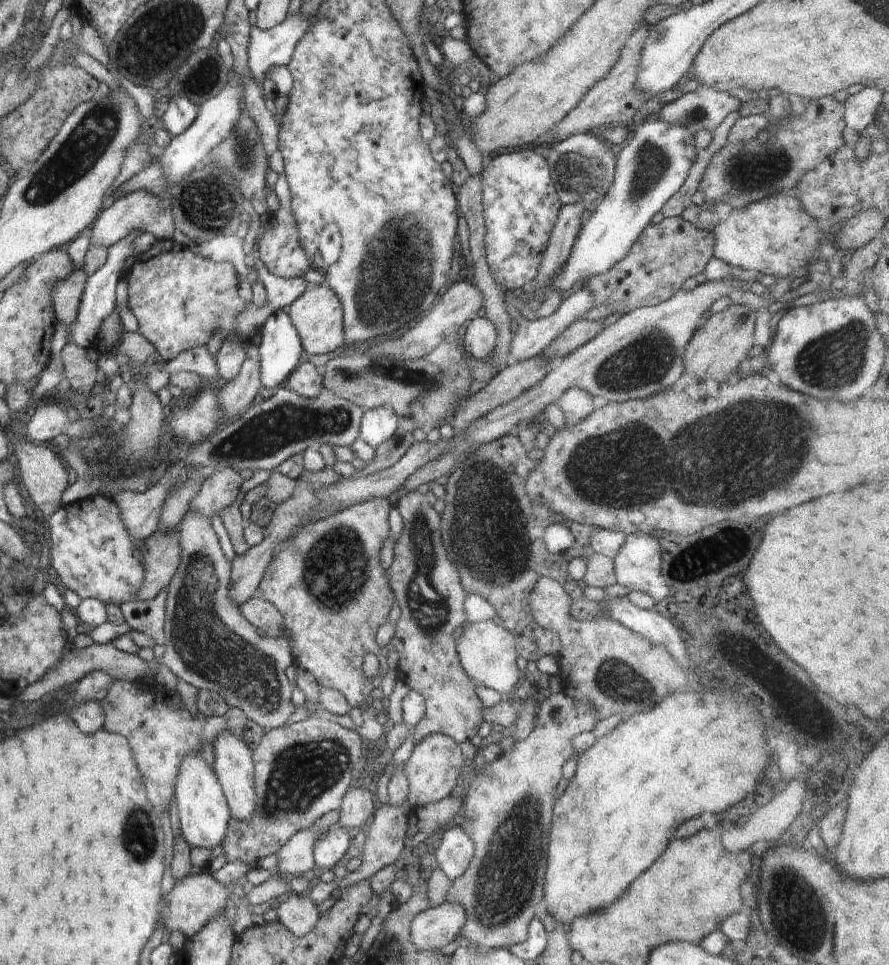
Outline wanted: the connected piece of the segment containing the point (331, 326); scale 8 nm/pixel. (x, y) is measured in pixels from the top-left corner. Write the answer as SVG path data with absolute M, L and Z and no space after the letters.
M311 284L306 292L296 298L286 309L292 324L296 327L302 348L308 354L328 354L346 344L344 338L344 314L339 296L330 288Z

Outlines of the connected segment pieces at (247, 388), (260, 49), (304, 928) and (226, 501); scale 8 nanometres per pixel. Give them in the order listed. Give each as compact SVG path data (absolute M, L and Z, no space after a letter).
M250 354L240 365L238 376L218 392L218 404L222 408L222 414L229 420L239 416L252 406L260 388L260 358Z
M297 11L268 30L260 30L256 25L251 26L250 42L246 52L246 68L250 70L250 76L262 82L264 76L270 74L274 67L287 66L296 44L306 34L310 24L312 22Z
M292 892L282 898L277 913L279 921L297 937L306 936L319 918L317 906L309 896Z
M234 468L218 470L203 480L188 508L202 512L208 520L212 520L214 515L220 517L221 512L236 501L244 481Z

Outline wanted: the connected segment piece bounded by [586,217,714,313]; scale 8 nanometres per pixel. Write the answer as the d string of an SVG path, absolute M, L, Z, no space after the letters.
M681 217L658 218L646 226L616 266L604 274L590 276L586 286L592 292L594 307L610 306L613 312L627 313L636 307L656 306L672 298L689 278L702 274L713 250L712 231L700 230Z

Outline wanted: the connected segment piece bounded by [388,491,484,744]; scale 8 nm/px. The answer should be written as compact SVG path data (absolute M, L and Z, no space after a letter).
M417 491L401 494L397 501L397 509L402 516L403 529L396 540L393 553L393 562L388 569L389 586L400 606L400 618L396 622L396 630L391 642L399 658L397 670L401 679L411 690L419 692L424 697L424 718L415 724L414 740L418 743L430 734L446 734L458 744L470 740L478 734L480 724L483 722L483 705L476 695L477 685L462 668L457 650L457 641L454 639L454 630L466 624L464 602L467 593L460 582L456 566L449 560L448 554L442 544L440 534L440 513L436 512L430 494L421 494Z

